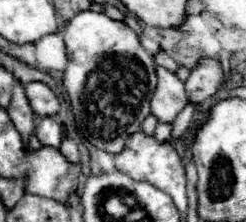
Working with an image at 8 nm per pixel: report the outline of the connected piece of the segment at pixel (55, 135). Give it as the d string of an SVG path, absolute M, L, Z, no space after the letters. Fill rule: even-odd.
M43 117L41 123L37 125L35 135L37 135L39 143L45 145L45 147L55 147L55 149L61 147L61 141L63 141L63 129L61 129L61 125L57 123L55 117Z

